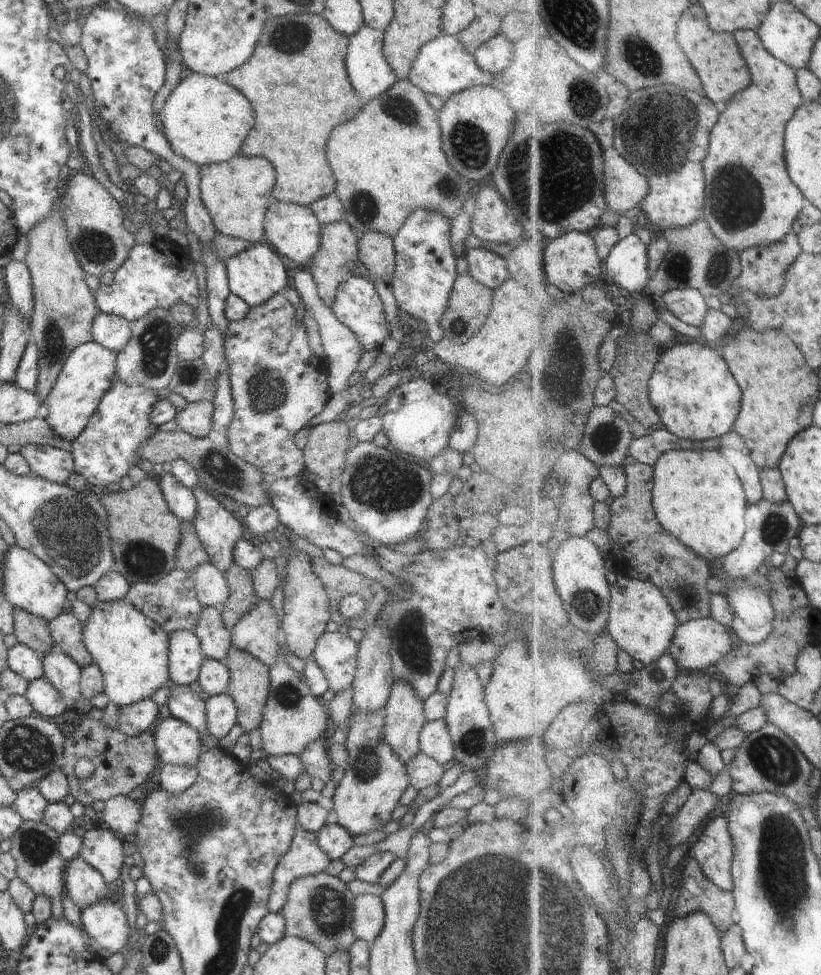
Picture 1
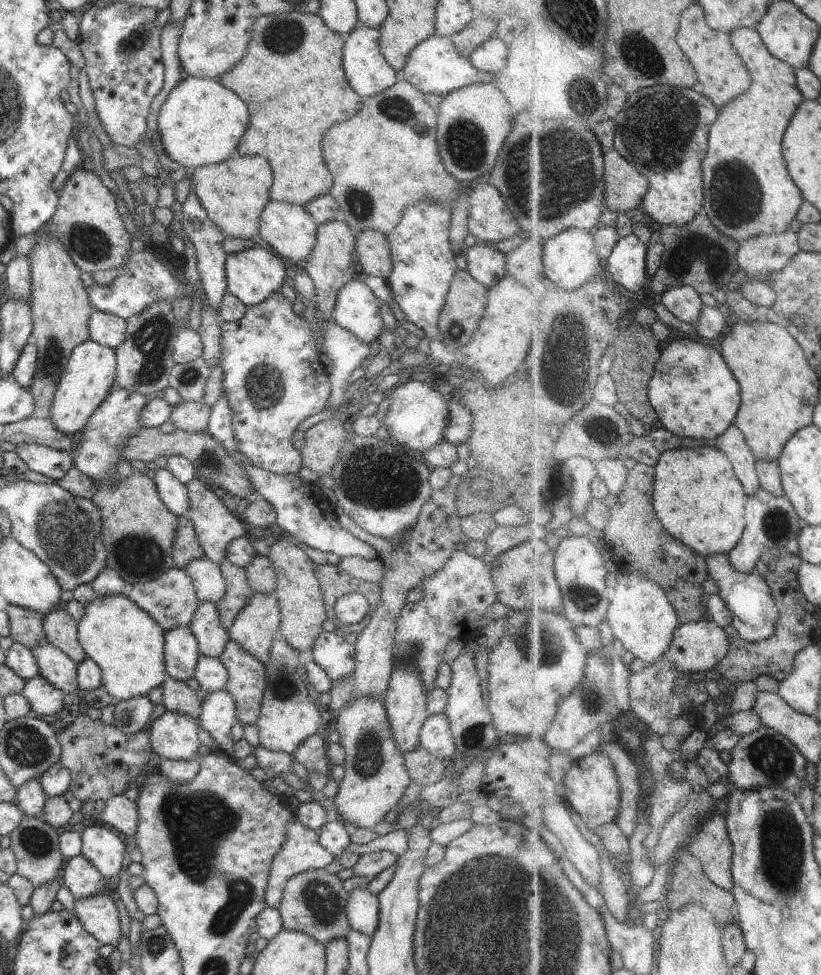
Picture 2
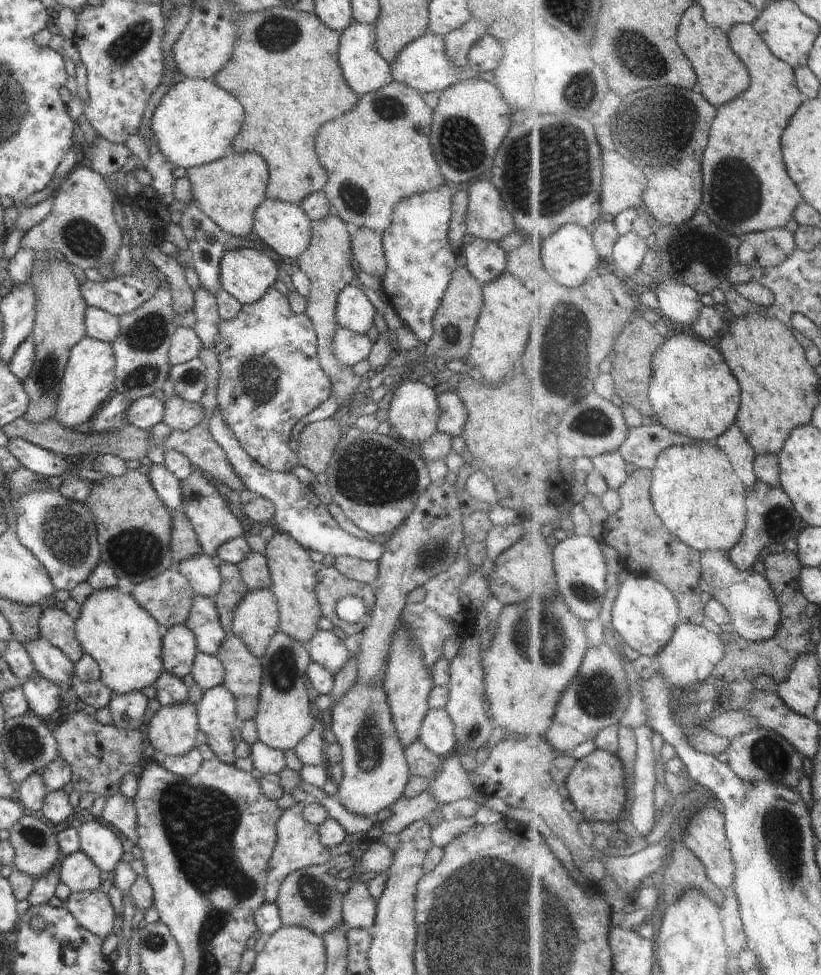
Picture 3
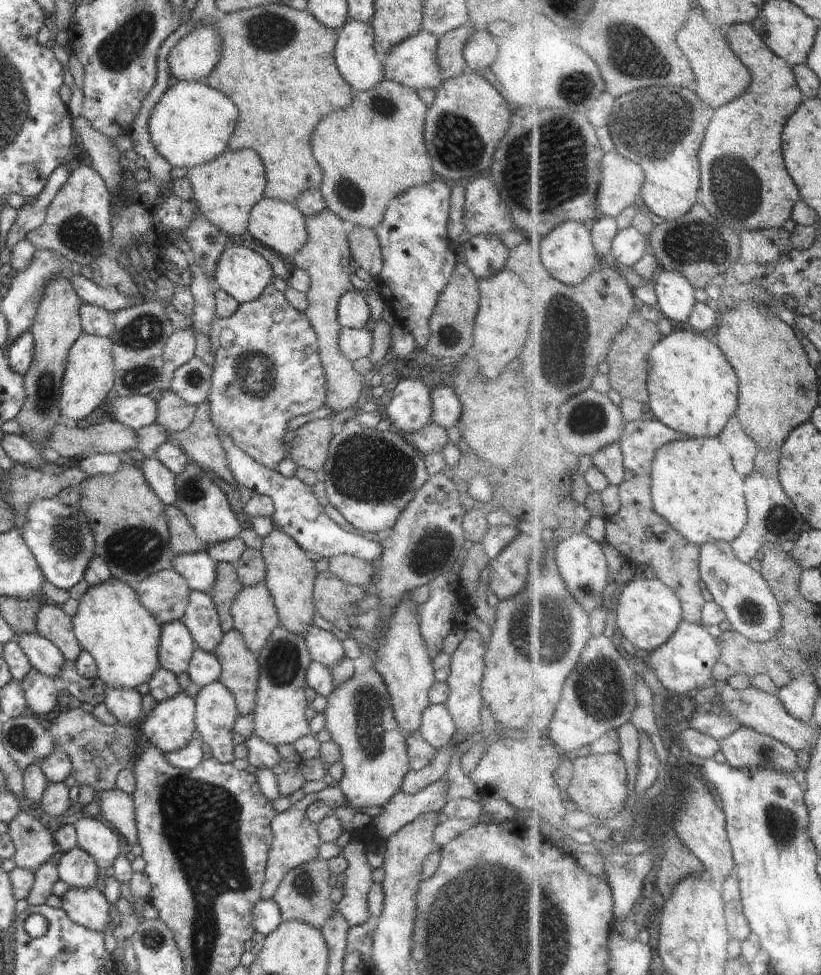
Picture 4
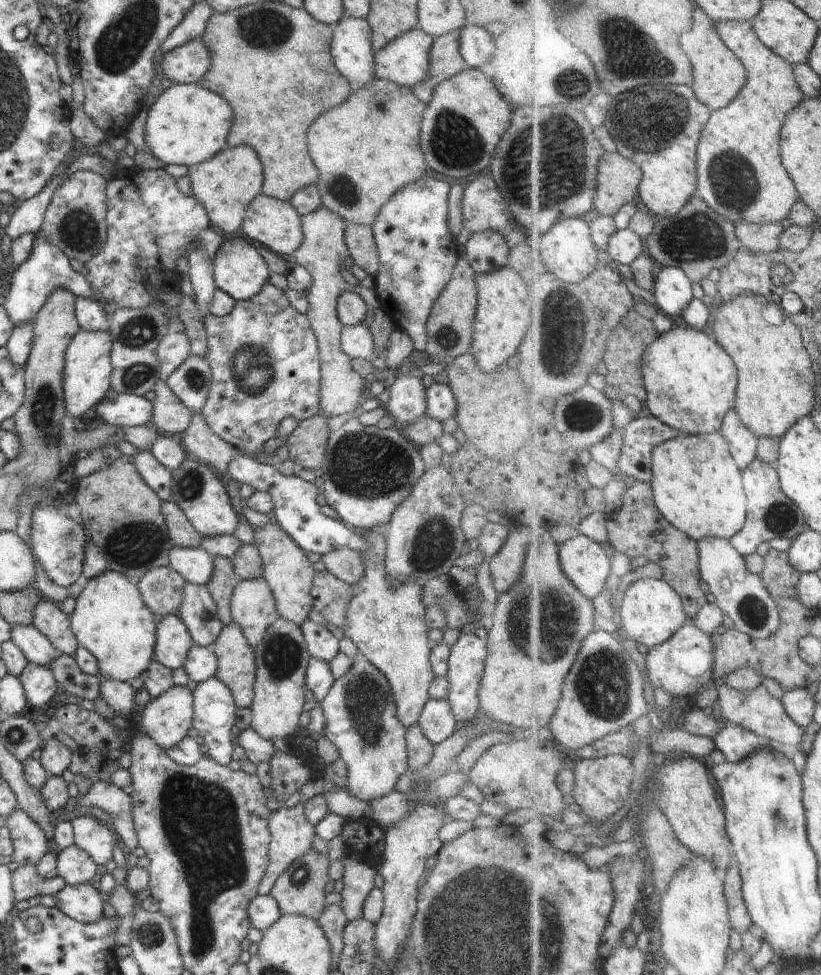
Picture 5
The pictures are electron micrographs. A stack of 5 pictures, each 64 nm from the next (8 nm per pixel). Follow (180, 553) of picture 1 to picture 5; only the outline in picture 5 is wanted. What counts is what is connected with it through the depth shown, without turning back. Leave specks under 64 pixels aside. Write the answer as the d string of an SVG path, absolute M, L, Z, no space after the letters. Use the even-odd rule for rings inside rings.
M166 500L160 506L162 516L166 521L168 536L172 540L172 546L182 546L182 548L199 548L201 536L190 524L188 518L176 502Z

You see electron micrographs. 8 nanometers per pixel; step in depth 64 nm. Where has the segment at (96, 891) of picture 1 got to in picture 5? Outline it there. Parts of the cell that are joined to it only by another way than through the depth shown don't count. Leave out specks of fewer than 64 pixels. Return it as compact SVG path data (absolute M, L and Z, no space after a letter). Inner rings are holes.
M72 844L56 853L57 876L61 876L66 884L84 884L96 876L97 864L84 849Z

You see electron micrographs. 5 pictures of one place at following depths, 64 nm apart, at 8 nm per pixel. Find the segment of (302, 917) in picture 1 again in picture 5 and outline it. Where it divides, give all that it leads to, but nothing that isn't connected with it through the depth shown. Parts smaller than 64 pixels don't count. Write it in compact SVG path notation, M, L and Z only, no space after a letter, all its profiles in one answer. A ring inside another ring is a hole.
M312 848L308 854L300 856L294 860L288 868L278 876L278 880L270 892L272 898L276 900L281 910L281 916L306 916L306 918L316 919L322 910L326 908L326 884L330 881L328 870L330 866L328 855L322 854Z

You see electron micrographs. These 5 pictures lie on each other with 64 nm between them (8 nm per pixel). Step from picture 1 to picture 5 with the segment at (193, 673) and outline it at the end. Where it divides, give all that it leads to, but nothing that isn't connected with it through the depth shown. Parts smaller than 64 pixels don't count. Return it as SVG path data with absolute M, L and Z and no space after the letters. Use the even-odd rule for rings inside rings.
M176 614L158 618L153 660L170 670L182 668L193 645L186 625Z

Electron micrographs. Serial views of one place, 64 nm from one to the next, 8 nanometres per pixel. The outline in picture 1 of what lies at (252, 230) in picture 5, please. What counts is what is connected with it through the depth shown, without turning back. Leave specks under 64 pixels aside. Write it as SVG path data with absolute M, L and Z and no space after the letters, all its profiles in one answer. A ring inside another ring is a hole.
M272 200L264 216L264 240L277 253L307 267L314 254L320 249L320 224L308 206Z

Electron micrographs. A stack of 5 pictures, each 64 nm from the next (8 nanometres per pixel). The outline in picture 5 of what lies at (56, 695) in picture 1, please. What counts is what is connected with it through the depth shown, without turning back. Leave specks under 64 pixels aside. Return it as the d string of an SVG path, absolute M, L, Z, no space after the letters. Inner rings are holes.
M29 662L18 676L18 680L22 683L28 704L34 708L49 706L50 700L58 690L58 684L50 669L46 666L38 666L34 662Z

